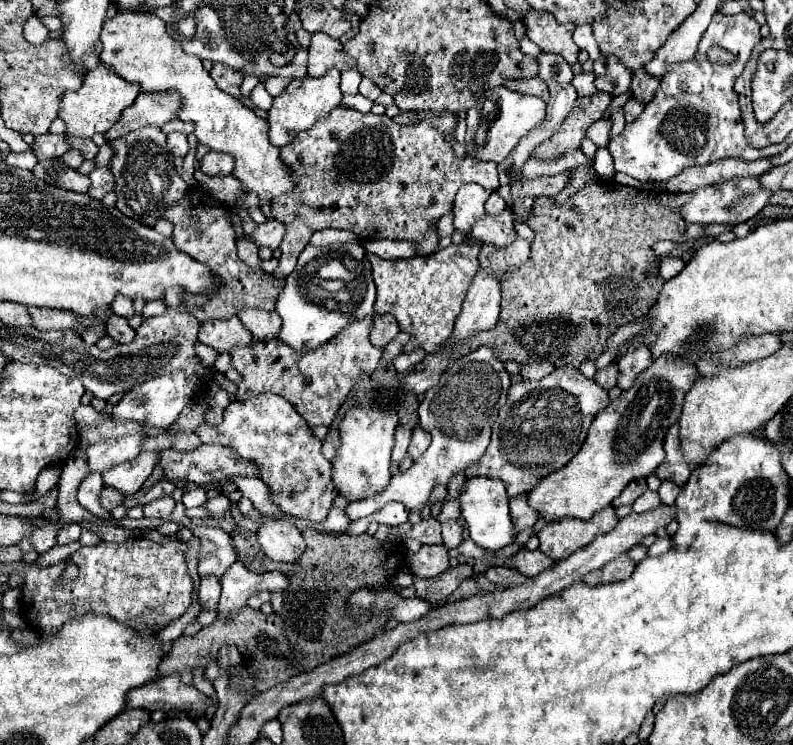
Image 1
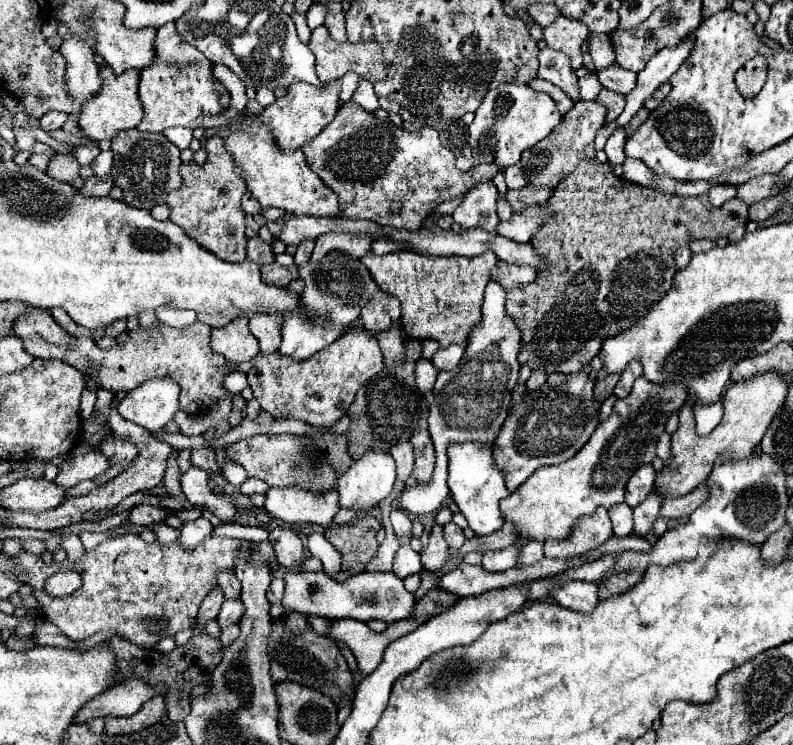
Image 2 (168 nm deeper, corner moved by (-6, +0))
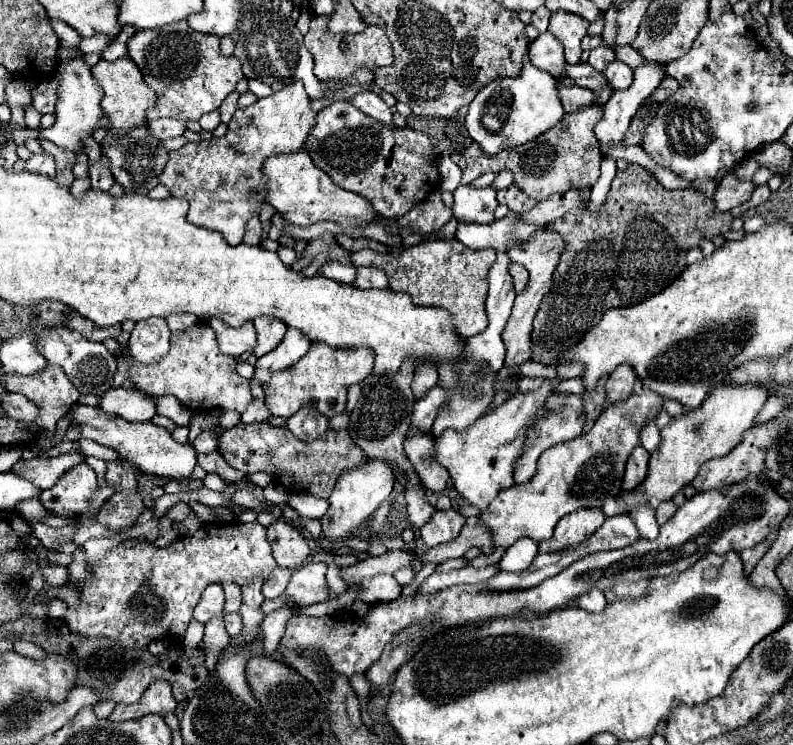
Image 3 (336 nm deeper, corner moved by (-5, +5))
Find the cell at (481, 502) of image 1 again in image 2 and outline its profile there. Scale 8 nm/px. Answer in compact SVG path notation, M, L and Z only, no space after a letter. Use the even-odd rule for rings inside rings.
M455 443L447 449L447 455L449 455L449 489L459 511L469 521L469 527L479 537L491 535L497 529L501 529L505 519L501 515L499 501L509 497L509 491L505 487L505 481L501 479L501 473L497 473L497 469L493 467L491 447L481 447L481 443Z

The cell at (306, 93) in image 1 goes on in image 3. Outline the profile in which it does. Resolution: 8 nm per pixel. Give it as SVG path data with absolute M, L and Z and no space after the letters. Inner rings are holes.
M288 84L266 98L258 98L248 108L238 108L222 138L188 142L184 148L170 152L158 180L172 196L180 196L190 202L188 220L192 224L218 230L224 234L228 244L236 246L242 242L246 222L260 212L264 202L264 160L278 154L298 152L314 126L314 116L304 84Z

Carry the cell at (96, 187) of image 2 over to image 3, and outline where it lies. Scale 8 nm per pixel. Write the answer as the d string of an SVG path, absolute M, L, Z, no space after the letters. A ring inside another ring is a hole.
M78 178L70 186L70 192L72 192L72 196L76 196L76 200L82 200L88 190L90 190L90 180L88 178Z

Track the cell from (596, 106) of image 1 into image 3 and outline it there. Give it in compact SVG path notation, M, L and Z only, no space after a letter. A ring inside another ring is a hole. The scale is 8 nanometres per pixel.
M600 106L580 108L576 112L564 114L564 120L560 120L560 124L552 128L552 132L544 132L540 140L530 140L520 148L508 148L504 152L498 152L496 156L486 156L482 148L478 148L478 144L474 142L462 152L462 158L466 160L462 184L472 184L472 180L484 172L500 172L506 168L514 174L514 184L536 202L546 200L556 192L566 192L568 188L578 186L590 188L600 176L602 154L600 144L594 136L594 126L600 122L600 118L602 118Z

